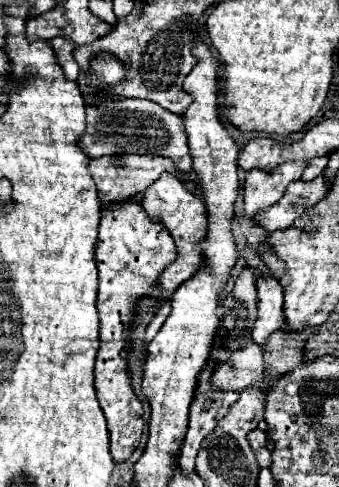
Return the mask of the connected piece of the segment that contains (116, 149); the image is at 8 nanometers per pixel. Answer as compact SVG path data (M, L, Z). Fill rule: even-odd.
M108 99L86 107L88 129L80 143L88 157L104 155L160 155L170 157L182 173L192 169L192 159L184 133L184 119L180 115L168 113L160 105L142 99Z

